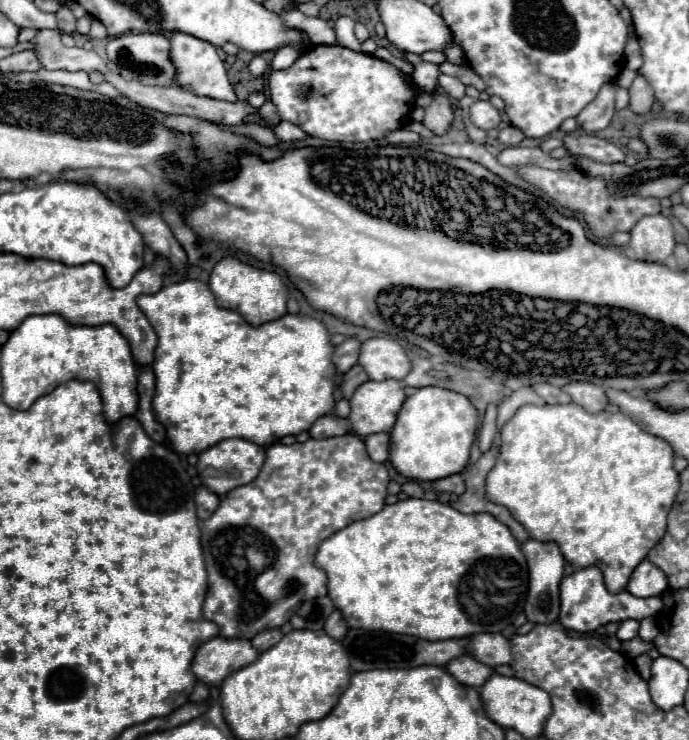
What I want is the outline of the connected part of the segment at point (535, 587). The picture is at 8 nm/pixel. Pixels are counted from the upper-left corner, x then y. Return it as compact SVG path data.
M528 540L526 544L522 544L522 552L526 556L530 574L530 590L524 604L524 614L532 624L554 624L560 616L560 580L564 578L564 556L554 542L538 540Z

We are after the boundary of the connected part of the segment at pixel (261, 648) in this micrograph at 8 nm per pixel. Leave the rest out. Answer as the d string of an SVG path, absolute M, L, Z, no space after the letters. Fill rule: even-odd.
M278 628L276 630L264 630L252 638L252 646L258 650L258 654L264 654L268 648L272 648L272 644L278 644L280 638L282 638L282 632Z

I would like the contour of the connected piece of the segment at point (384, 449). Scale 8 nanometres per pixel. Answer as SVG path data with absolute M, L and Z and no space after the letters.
M386 432L372 434L372 436L366 436L366 438L364 438L368 456L370 456L374 462L386 462L386 460L388 460L388 440L390 440L390 436L388 436Z

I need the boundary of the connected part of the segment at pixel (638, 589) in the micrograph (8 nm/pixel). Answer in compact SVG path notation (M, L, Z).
M644 560L636 566L636 570L632 572L630 582L626 586L626 590L638 598L660 596L666 588L668 588L668 582L666 582L664 572L658 570L656 566L652 566L648 560Z

